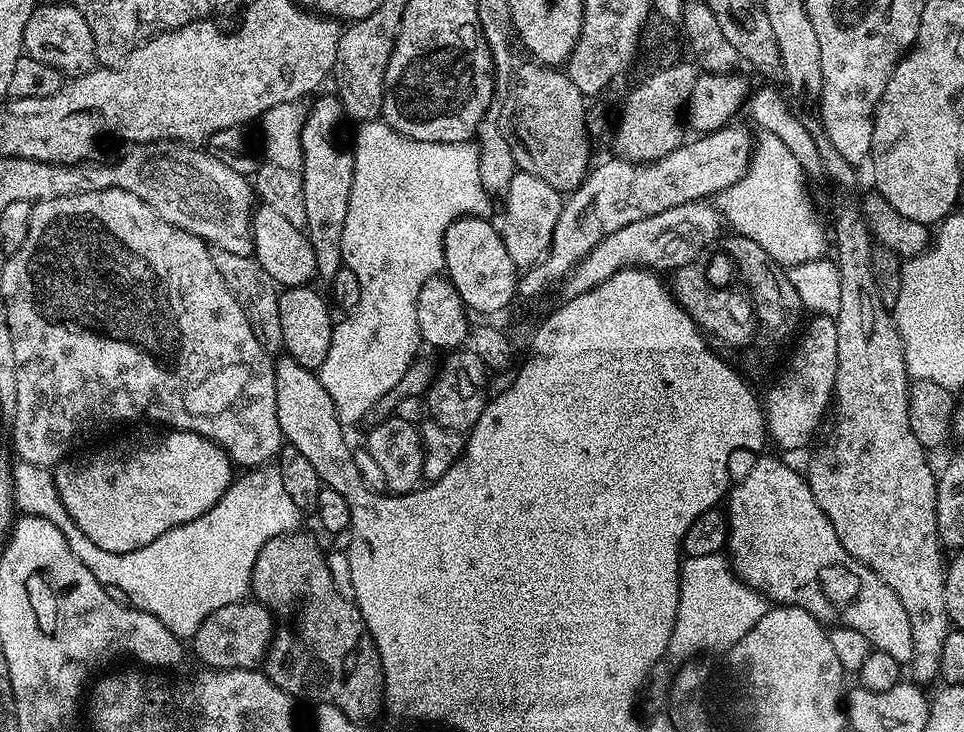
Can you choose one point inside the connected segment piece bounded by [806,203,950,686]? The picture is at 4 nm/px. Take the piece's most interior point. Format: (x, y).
(870, 476)

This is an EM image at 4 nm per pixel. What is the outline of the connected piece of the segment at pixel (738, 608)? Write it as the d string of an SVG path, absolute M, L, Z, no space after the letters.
M715 552L714 554L702 554L701 556L689 556L680 565L680 589L678 590L678 618L674 622L674 630L670 634L670 642L668 643L668 656L676 659L676 662L688 662L699 652L716 652L719 648L724 650L731 649L733 644L739 642L742 638L746 638L746 634L750 630L754 630L754 626L758 626L758 622L762 622L762 618L768 613L770 607L769 601L760 592L756 592L749 584L743 584L740 577L732 570L731 563L727 555Z

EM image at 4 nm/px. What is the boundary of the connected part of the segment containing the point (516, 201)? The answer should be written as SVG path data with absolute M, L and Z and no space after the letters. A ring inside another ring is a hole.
M517 170L514 178L510 178L510 186L502 194L502 200L502 235L506 242L506 251L510 253L510 258L515 262L517 269L527 270L544 259L544 255L552 248L554 226L558 226L565 197L558 190L554 190L554 186L542 182L542 178L534 178L534 174Z

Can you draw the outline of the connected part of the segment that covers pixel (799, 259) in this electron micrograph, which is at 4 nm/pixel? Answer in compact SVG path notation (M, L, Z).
M760 132L754 142L748 172L741 180L734 182L734 186L715 196L714 207L720 213L723 223L732 229L735 235L754 238L754 242L758 242L758 246L762 246L762 250L766 250L766 254L770 254L770 258L776 261L777 265L791 266L818 260L827 253L824 252L827 248L829 251L830 236L829 233L828 236L824 233L824 224L808 197L807 183L809 184L809 181L802 166L798 166L798 158L790 154L790 146L786 146L774 134Z

